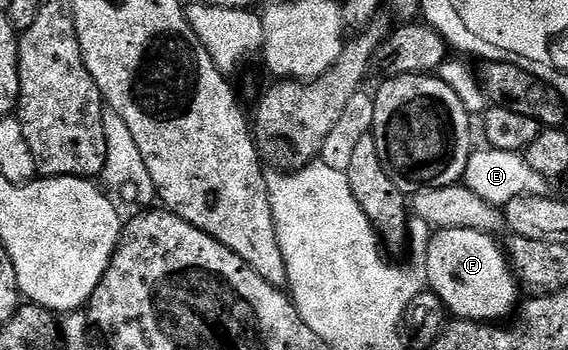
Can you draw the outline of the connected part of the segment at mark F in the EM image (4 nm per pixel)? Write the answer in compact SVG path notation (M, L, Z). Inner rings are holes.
M443 229L433 233L433 242L429 245L429 254L425 257L425 273L429 276L429 285L438 302L454 313L454 318L478 323L497 323L500 317L508 318L514 312L517 301L518 282L507 262L500 244L496 245L488 232L471 229Z

